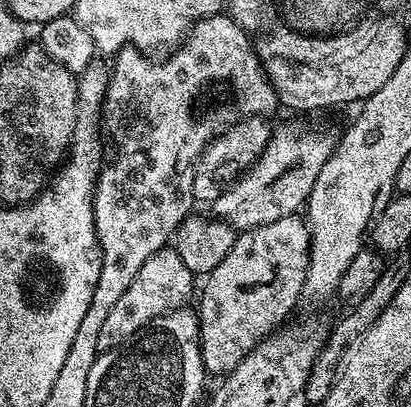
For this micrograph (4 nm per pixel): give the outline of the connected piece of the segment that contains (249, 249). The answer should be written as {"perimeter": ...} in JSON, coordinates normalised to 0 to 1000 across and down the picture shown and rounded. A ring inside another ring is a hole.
{"perimeter":[[[720,526],[667,541],[667,550],[637,550],[577,572],[569,609],[560,609],[560,619],[550,619],[550,639],[540,639],[540,649],[530,649],[530,658],[513,663],[494,686],[496,715],[487,722],[487,862],[499,912],[509,921],[552,924],[569,904],[579,904],[579,894],[589,894],[594,877],[640,830],[703,789],[701,769],[727,747],[740,722],[752,619],[747,543]]]}

